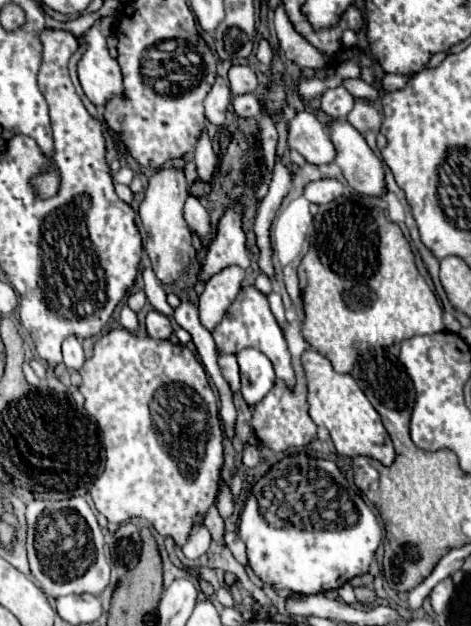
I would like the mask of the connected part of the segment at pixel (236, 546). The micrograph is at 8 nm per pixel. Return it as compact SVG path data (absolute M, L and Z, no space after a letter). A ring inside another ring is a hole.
M224 532L224 538L226 538L226 546L232 550L234 558L236 558L242 566L246 566L246 564L248 564L246 546L244 546L244 542L238 538L238 534L236 534L236 532Z

